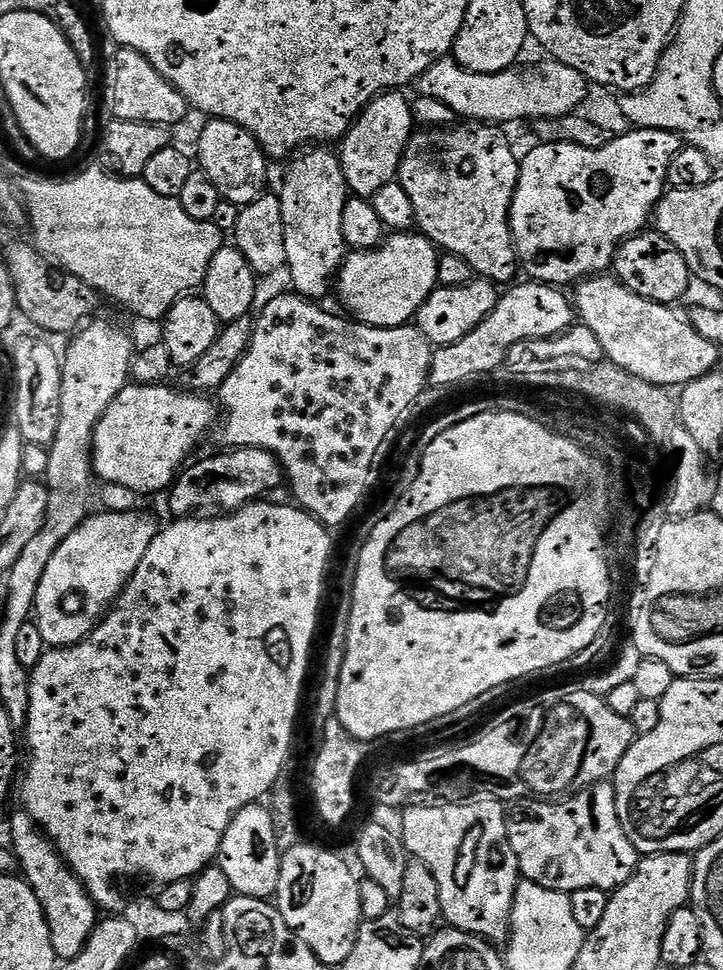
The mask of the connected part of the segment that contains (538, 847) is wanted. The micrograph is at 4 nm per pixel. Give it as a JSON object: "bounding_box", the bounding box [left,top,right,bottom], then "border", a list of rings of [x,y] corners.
{"bounding_box":[505,783,638,894],"border":[[[611,783],[596,784],[571,796],[559,802],[525,798],[505,811],[506,834],[518,858],[520,876],[551,892],[565,894],[587,888],[621,888],[634,874],[638,853],[622,830],[615,787]]]}

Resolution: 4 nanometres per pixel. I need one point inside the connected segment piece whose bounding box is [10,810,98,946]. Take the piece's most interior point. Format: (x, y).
(71, 914)

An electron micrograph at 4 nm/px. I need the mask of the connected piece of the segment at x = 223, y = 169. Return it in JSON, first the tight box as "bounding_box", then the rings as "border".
{"bounding_box":[198,118,270,206],"border":[[[212,118],[209,119],[206,130],[202,130],[202,142],[198,146],[198,168],[199,171],[208,175],[210,182],[214,182],[223,199],[243,206],[265,195],[264,183],[268,180],[268,164],[270,165],[269,157],[264,155],[264,149],[260,147],[260,143],[246,130],[242,130],[242,126],[229,120]]]}

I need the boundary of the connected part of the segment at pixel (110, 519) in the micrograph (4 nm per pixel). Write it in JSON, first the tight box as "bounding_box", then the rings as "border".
{"bounding_box":[34,512,158,648],"border":[[[100,512],[89,515],[62,546],[50,558],[50,566],[46,566],[46,574],[42,574],[42,582],[38,582],[34,623],[42,630],[42,638],[48,648],[68,648],[71,644],[82,642],[100,623],[108,609],[116,602],[117,596],[123,592],[130,577],[136,573],[146,550],[156,543],[158,527],[156,520],[148,512]]]}

